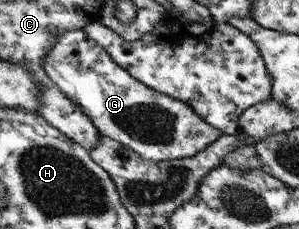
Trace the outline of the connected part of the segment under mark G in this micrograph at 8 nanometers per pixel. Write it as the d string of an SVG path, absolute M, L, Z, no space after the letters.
M83 29L68 30L64 35L60 35L56 39L56 45L50 49L50 55L45 57L43 68L49 74L49 78L75 104L79 104L84 109L102 136L118 140L122 145L133 148L135 152L145 156L146 159L159 162L189 158L210 147L224 134L224 131L210 125L209 121L202 120L202 117L198 116L188 103L174 99L173 96L159 92L155 88L148 87L141 80L134 79L128 68L118 64L110 56L109 51L102 48L102 45L98 45L97 41Z

